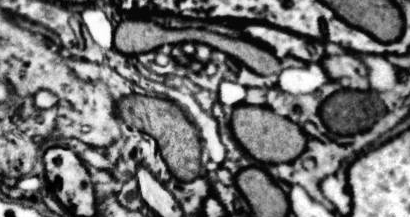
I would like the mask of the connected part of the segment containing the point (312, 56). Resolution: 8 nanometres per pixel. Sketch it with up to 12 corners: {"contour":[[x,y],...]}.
{"contour":[[244,23],[242,33],[266,45],[278,59],[296,57],[320,63],[322,41]]}

